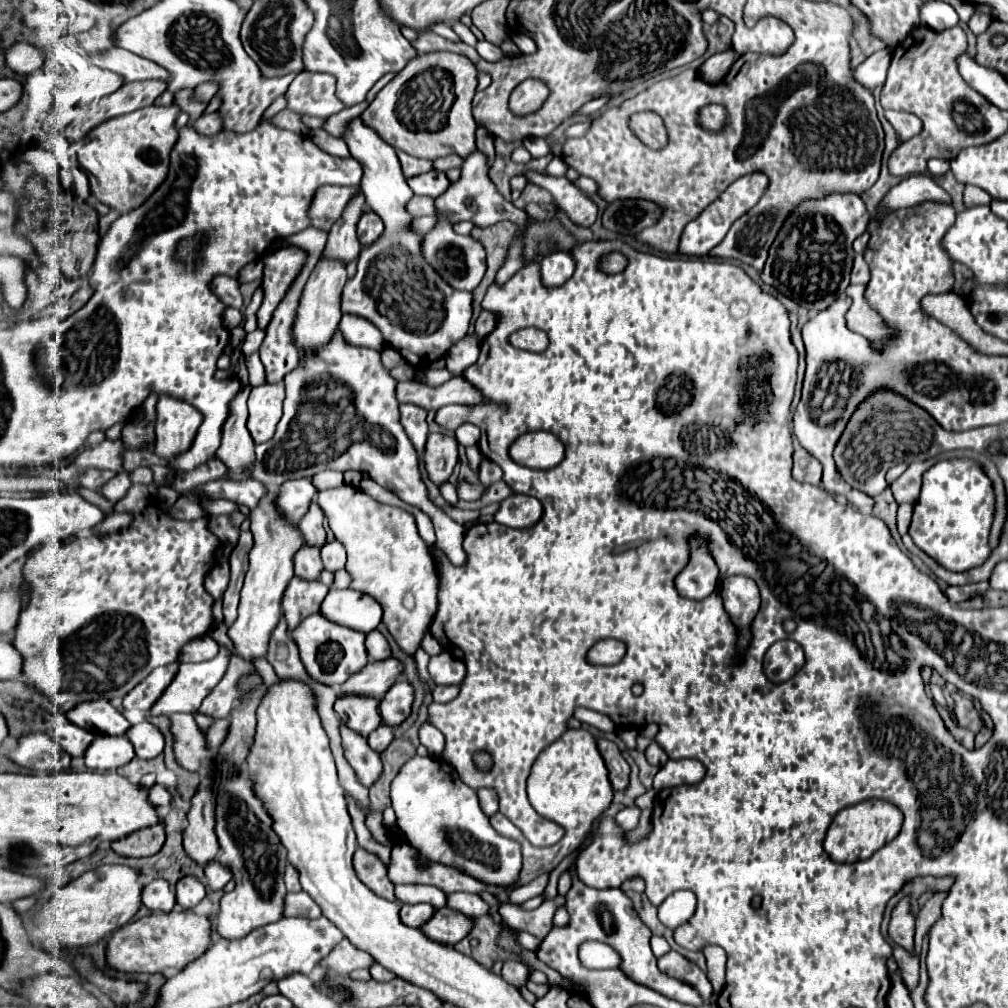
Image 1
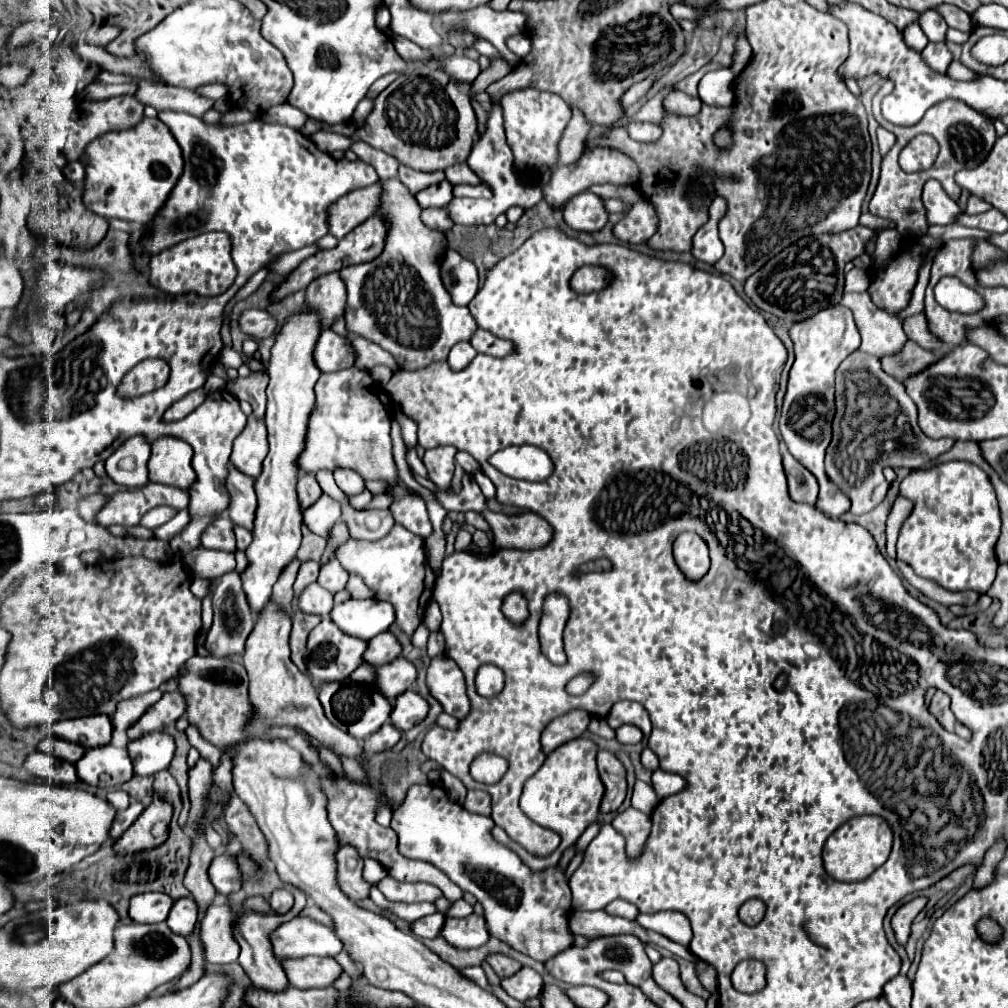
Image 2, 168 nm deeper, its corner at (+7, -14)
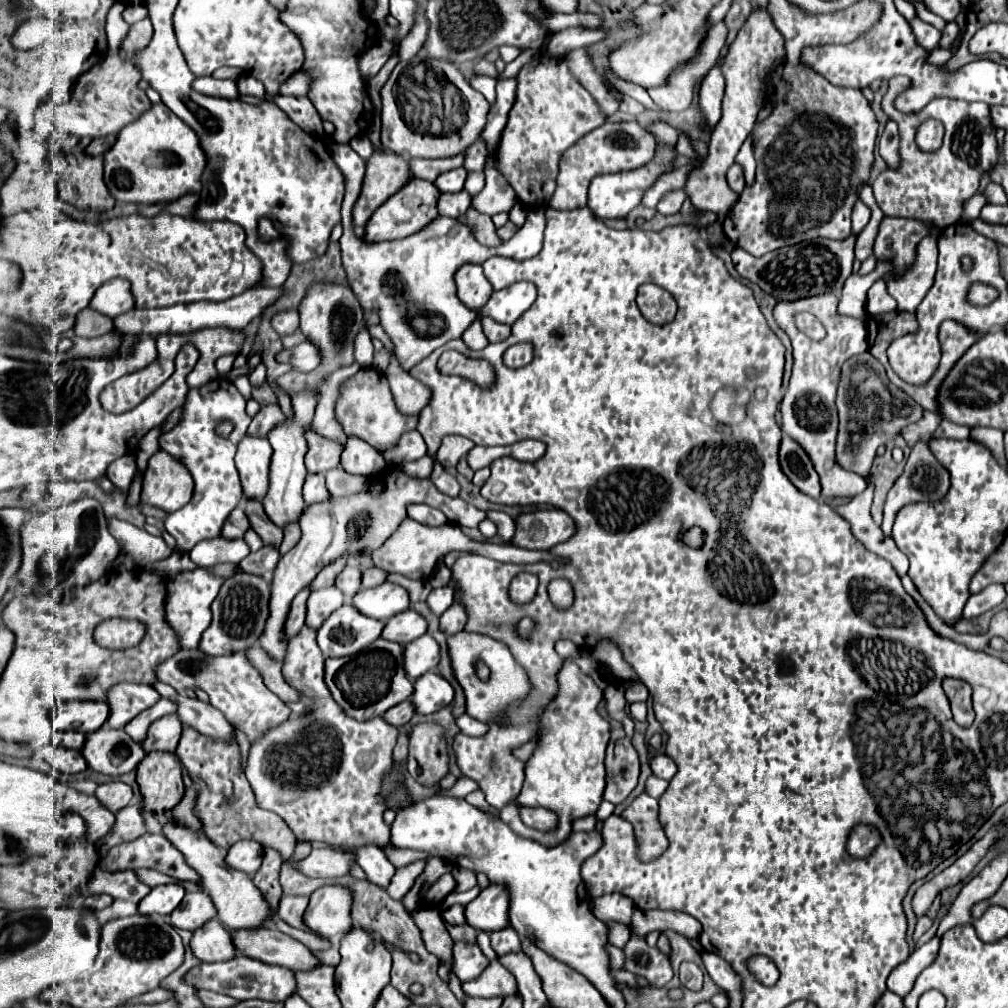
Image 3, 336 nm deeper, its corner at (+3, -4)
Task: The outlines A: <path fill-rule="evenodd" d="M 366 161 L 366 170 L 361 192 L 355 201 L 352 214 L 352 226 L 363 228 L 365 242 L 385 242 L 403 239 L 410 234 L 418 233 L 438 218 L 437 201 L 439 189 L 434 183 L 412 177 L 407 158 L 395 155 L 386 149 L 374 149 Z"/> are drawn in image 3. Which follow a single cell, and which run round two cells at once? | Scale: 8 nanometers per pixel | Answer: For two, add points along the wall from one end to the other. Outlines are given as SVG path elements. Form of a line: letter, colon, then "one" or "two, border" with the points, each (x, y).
A: two, border (411, 176), (371, 215), (365, 226)

